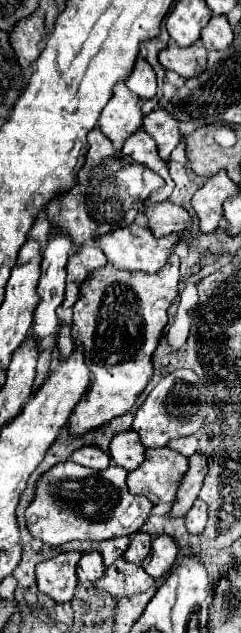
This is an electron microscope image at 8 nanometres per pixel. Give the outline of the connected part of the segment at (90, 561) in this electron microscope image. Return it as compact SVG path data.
M98 550L84 552L76 566L76 572L78 572L80 582L96 582L104 574L104 564L102 564L100 552Z

